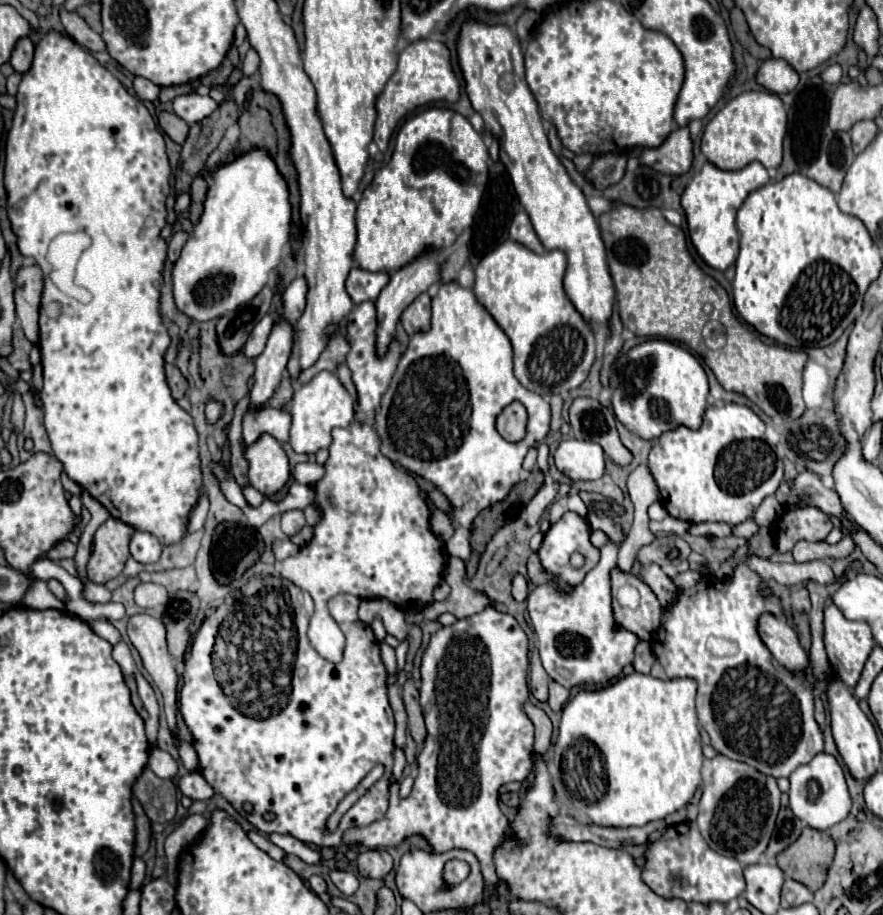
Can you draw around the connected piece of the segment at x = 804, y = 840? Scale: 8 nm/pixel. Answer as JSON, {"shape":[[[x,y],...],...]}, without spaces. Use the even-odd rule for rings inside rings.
{"shape":[[[804,828],[802,836],[788,846],[788,850],[778,854],[778,866],[788,874],[788,878],[802,882],[806,888],[816,892],[826,882],[834,848],[834,840],[828,832]]]}

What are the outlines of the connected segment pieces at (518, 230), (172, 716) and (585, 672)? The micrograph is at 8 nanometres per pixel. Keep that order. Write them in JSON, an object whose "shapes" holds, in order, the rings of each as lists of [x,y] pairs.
{"shapes":[[[[520,210],[520,212],[514,216],[514,220],[512,220],[512,224],[510,224],[510,238],[516,240],[516,242],[520,242],[520,244],[524,244],[526,248],[530,248],[530,250],[536,252],[536,254],[546,252],[544,246],[542,246],[542,242],[538,240],[538,236],[536,236],[536,232],[534,232],[534,228],[532,228],[532,222],[530,222],[528,214],[526,214],[524,210]]],[[[134,614],[134,616],[128,618],[128,638],[134,644],[134,648],[140,652],[144,668],[148,670],[148,674],[154,678],[156,686],[160,688],[162,698],[164,698],[164,710],[166,710],[168,726],[172,730],[176,730],[176,686],[178,686],[178,678],[176,678],[172,658],[170,658],[168,648],[166,648],[166,628],[164,628],[164,624],[158,622],[156,618],[148,616],[148,614]]],[[[590,512],[586,522],[592,530],[602,530],[608,536],[608,542],[600,548],[600,561],[592,568],[580,584],[572,590],[558,584],[536,586],[528,598],[528,614],[538,636],[538,650],[548,676],[562,684],[564,688],[574,688],[580,684],[606,684],[622,672],[626,664],[632,662],[634,646],[638,638],[628,630],[616,630],[610,606],[610,586],[608,570],[616,566],[618,548],[624,540],[624,530],[610,516]]]]}

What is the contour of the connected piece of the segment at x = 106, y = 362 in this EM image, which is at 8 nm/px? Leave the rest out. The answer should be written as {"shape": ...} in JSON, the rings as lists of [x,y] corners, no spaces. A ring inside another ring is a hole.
{"shape":[[[56,30],[46,32],[38,44],[34,46],[34,60],[28,72],[22,74],[22,82],[16,94],[16,110],[12,118],[12,128],[8,132],[6,140],[6,168],[4,168],[4,186],[8,190],[8,218],[12,222],[12,230],[18,236],[18,248],[22,256],[34,258],[36,264],[46,274],[42,304],[40,304],[40,352],[42,352],[42,368],[44,368],[44,388],[40,392],[42,410],[44,410],[44,422],[46,430],[52,442],[54,456],[64,464],[66,474],[80,484],[92,498],[96,498],[114,518],[120,518],[122,522],[134,526],[136,530],[144,530],[154,534],[160,544],[174,544],[180,542],[186,534],[188,514],[192,506],[196,504],[202,488],[202,472],[200,472],[200,460],[198,460],[198,436],[192,424],[192,418],[188,412],[184,412],[170,396],[170,388],[166,384],[164,376],[164,352],[170,344],[170,336],[166,332],[166,326],[160,320],[158,310],[158,298],[162,288],[162,266],[166,260],[166,242],[160,238],[160,230],[166,224],[166,198],[170,194],[170,164],[166,156],[166,144],[164,136],[158,130],[154,118],[150,116],[148,108],[140,102],[140,98],[130,96],[128,90],[120,84],[118,78],[114,78],[100,62],[84,50],[80,44],[76,44],[70,36],[60,34]],[[84,230],[94,244],[112,246],[114,260],[118,264],[118,278],[112,280],[112,296],[100,296],[92,298],[88,304],[82,304],[70,296],[66,296],[54,282],[50,280],[52,264],[46,260],[50,242],[64,232],[78,232]]]}

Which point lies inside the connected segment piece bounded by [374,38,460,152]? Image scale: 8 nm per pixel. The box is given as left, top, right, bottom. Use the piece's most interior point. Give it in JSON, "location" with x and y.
{"location":[423,74]}

